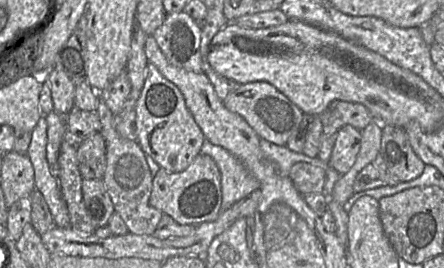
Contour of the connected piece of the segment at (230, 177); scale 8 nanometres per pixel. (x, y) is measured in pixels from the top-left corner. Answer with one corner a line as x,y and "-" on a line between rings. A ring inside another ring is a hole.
205,139
201,147
201,154
210,156
220,170
222,212
259,189
259,181
226,149
214,145

